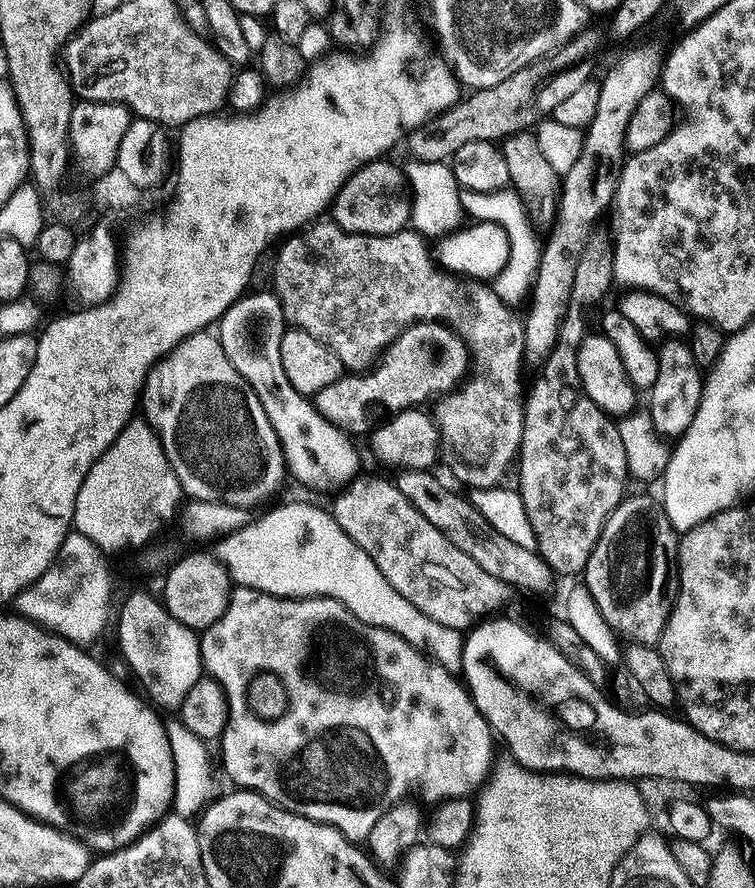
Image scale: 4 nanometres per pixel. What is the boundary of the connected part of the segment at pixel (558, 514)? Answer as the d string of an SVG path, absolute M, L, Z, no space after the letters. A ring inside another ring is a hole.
M573 292L570 294L569 309L566 310L565 318L561 323L560 329L557 334L556 345L549 350L548 355L543 357L542 364L544 369L540 372L540 377L532 384L532 393L527 393L526 401L524 404L524 430L523 437L521 438L519 459L523 462L524 469L520 472L520 485L518 491L522 502L526 506L526 514L530 518L531 525L534 526L536 534L536 545L541 556L544 557L545 562L550 565L553 573L564 576L572 576L575 574L583 573L584 567L588 564L590 554L594 550L594 546L598 542L598 538L602 534L604 524L610 518L610 514L615 508L621 507L625 503L624 500L624 487L630 483L630 473L628 470L626 447L622 444L622 437L617 428L617 421L608 413L593 402L590 394L586 394L586 390L582 386L582 378L578 372L578 352L582 346L585 336L589 335L590 328L588 328L588 315L592 312L592 304L603 305L606 298L600 292Z

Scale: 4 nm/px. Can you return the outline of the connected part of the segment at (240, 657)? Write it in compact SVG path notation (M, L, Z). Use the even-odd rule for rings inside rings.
M233 587L228 593L228 605L222 618L218 618L218 622L203 629L199 637L200 662L203 671L215 681L219 676L234 676L234 690L244 690L244 680L248 680L248 676L252 676L256 668L276 668L278 650L284 650L282 646L278 646L282 642L280 638L282 630L286 628L286 624L282 622L290 618L294 610L296 610L296 598L271 596L269 592L260 592L256 588Z

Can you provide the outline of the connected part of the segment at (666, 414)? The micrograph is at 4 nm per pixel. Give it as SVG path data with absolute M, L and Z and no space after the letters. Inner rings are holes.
M667 339L658 350L658 376L650 389L652 408L650 408L651 424L661 438L673 436L679 438L694 422L694 414L698 414L700 399L704 393L702 369L692 356L692 349L681 339Z

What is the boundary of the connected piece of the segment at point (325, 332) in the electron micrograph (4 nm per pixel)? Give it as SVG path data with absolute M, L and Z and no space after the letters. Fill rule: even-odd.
M321 222L313 223L311 226L297 231L295 234L289 235L287 239L283 241L285 244L281 246L280 253L276 256L276 285L274 285L274 291L280 298L280 305L284 311L285 321L287 321L289 325L306 331L314 338L320 340L321 343L338 356L345 369L367 369L369 365L383 353L389 344L393 344L411 324L417 322L443 322L447 324L457 336L464 337L469 349L471 349L474 356L476 356L476 360L484 366L488 365L488 348L500 348L500 352L504 352L504 348L508 348L508 364L516 364L516 352L526 352L524 346L524 326L521 317L516 317L515 314L512 313L515 311L513 311L509 305L504 304L502 298L498 298L496 291L489 287L487 283L471 282L462 278L455 278L453 275L442 271L438 267L433 253L431 251L428 253L429 241L421 236L419 232L415 230L405 230L403 232L395 232L389 236L363 236L357 232L342 230L335 222L327 222L328 224L320 223Z

